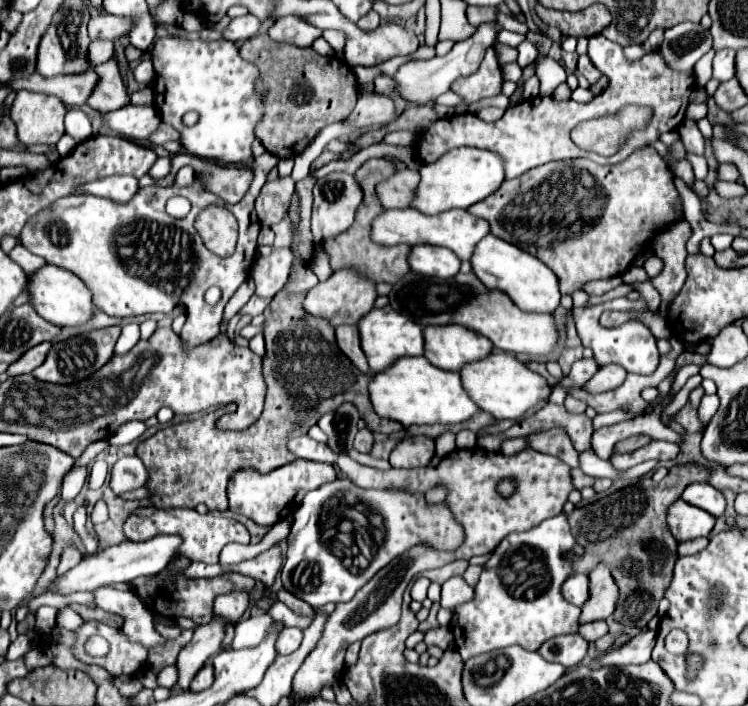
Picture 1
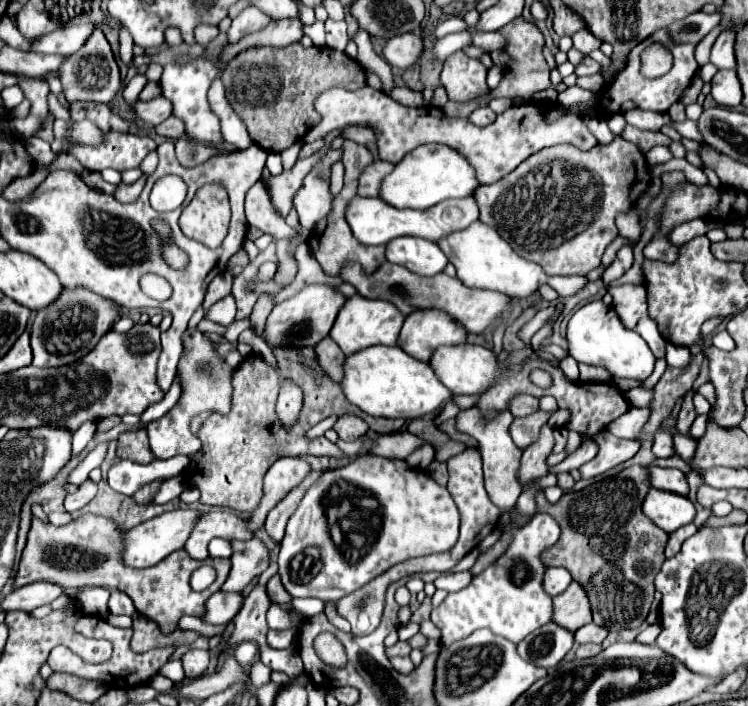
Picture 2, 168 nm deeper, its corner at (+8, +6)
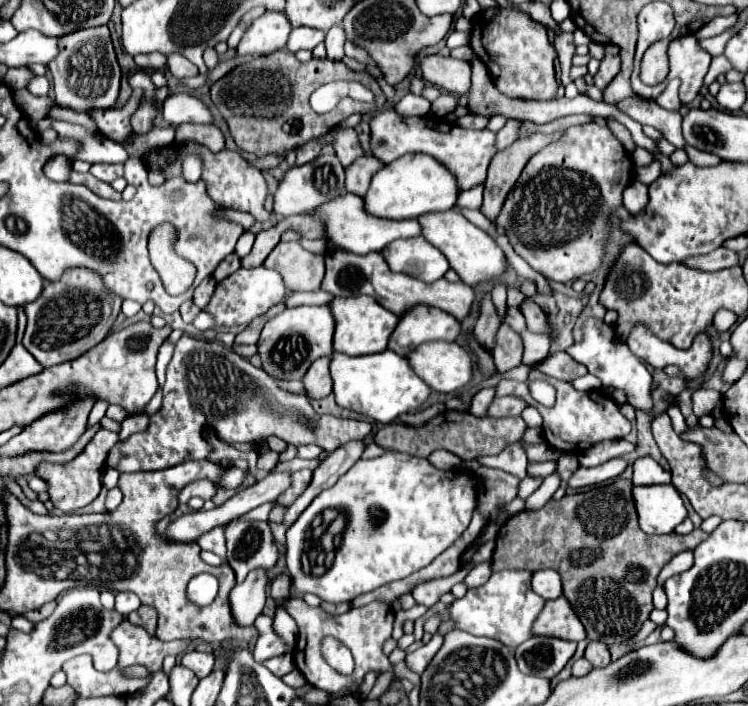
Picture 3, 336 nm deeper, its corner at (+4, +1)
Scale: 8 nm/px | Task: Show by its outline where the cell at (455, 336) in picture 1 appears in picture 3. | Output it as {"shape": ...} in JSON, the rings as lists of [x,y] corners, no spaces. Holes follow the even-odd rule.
{"shape":[[[412,308],[400,318],[396,332],[392,332],[392,340],[388,348],[400,356],[408,356],[414,348],[424,342],[454,342],[460,334],[460,322],[438,308]]]}

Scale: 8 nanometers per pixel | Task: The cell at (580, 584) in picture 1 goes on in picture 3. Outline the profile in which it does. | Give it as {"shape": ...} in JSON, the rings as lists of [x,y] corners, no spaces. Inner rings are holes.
{"shape":[[[538,570],[532,576],[532,590],[544,600],[556,600],[562,596],[562,580],[556,570]]]}

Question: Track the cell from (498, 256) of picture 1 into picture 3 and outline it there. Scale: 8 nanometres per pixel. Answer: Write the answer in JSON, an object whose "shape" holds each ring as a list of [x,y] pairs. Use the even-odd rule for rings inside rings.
{"shape":[[[446,210],[446,212],[432,212],[422,214],[420,218],[422,236],[434,244],[450,262],[450,268],[458,272],[460,280],[468,286],[478,286],[484,282],[506,282],[506,254],[504,250],[480,228],[476,228],[472,222],[468,222],[460,212]]]}

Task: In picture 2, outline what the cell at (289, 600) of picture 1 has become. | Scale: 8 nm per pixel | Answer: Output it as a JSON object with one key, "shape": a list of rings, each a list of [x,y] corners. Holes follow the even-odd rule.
{"shape":[[[274,575],[274,577],[266,583],[266,593],[268,593],[268,597],[270,597],[272,603],[280,603],[280,605],[290,603],[290,599],[292,599],[288,593],[284,593],[284,587],[282,587],[282,583],[280,583],[280,575]]]}

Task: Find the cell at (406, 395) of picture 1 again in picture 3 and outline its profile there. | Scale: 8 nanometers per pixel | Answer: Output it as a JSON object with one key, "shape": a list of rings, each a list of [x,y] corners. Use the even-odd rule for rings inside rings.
{"shape":[[[392,350],[378,352],[376,356],[354,356],[354,358],[334,352],[330,362],[330,374],[334,380],[332,392],[342,408],[354,410],[382,424],[390,424],[398,420],[398,416],[402,414],[414,414],[422,410],[422,406],[428,402],[432,394],[432,388],[424,384],[420,376],[416,376],[410,362]]]}

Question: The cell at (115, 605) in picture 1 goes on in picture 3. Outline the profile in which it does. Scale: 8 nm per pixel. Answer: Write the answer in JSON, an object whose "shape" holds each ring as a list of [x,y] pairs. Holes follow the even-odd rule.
{"shape":[[[118,592],[116,594],[116,612],[120,612],[122,616],[128,616],[130,612],[140,608],[140,600],[136,594],[132,592]]]}

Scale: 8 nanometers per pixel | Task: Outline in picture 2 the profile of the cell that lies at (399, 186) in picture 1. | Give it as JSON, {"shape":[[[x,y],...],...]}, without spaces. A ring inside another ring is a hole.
{"shape":[[[376,159],[374,163],[370,163],[358,179],[358,193],[364,197],[376,197],[384,175],[388,175],[392,171],[392,167],[394,167],[392,163],[382,161],[382,159]]]}

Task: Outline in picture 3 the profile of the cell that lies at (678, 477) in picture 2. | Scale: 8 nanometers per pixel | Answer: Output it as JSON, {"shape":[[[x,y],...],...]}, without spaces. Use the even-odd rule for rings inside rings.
{"shape":[[[638,458],[634,462],[634,476],[632,482],[638,486],[654,486],[654,484],[668,484],[672,482],[670,472],[666,472],[656,460],[652,458]]]}

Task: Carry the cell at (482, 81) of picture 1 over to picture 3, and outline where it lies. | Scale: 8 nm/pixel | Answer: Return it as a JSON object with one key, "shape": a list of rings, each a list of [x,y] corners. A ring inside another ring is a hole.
{"shape":[[[442,94],[436,102],[432,102],[432,114],[446,116],[448,112],[454,112],[456,106],[458,106],[458,96],[456,94]]]}

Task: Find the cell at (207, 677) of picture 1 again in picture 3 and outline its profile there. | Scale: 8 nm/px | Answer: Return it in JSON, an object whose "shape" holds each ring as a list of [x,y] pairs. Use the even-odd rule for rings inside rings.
{"shape":[[[186,652],[182,656],[182,666],[190,668],[198,678],[206,678],[212,668],[214,668],[214,656],[212,654],[204,654],[204,652]]]}

